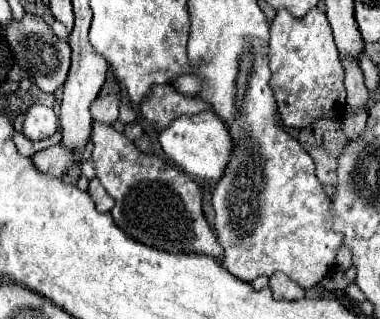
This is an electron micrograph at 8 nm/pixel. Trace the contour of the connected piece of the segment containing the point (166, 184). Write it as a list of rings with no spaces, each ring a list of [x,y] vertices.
[[[94,123],[92,129],[92,163],[96,177],[104,189],[114,197],[112,217],[126,235],[132,239],[170,253],[200,253],[212,255],[218,263],[224,259],[218,235],[208,225],[202,213],[202,189],[196,181],[162,161],[158,155],[142,155],[138,147],[118,133],[112,125]]]

